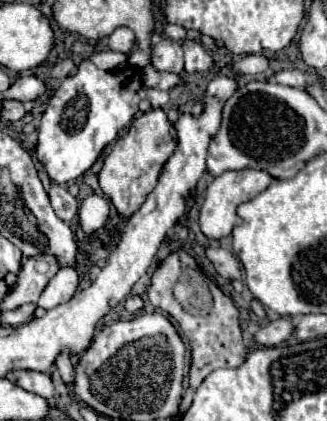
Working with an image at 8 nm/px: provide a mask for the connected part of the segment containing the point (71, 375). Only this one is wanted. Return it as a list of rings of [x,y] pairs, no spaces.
[[[61,355],[61,367],[57,367],[57,369],[61,373],[63,383],[65,385],[73,385],[73,381],[75,381],[75,369],[73,369],[73,365],[71,365],[71,361],[69,361],[67,355]]]

